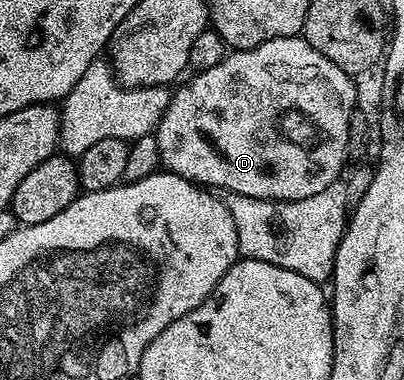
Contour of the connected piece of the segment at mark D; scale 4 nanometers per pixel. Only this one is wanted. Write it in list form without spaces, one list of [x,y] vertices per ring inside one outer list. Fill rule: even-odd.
[[[280,37],[264,41],[247,51],[231,50],[224,57],[224,61],[220,61],[220,65],[212,65],[212,69],[204,69],[191,76],[191,79],[179,91],[175,90],[171,94],[168,109],[156,128],[162,158],[161,166],[171,175],[184,177],[191,183],[199,184],[206,189],[223,187],[223,192],[226,193],[234,192],[246,197],[288,202],[315,196],[316,193],[323,192],[328,185],[332,185],[333,182],[340,179],[342,166],[348,163],[350,150],[348,129],[350,128],[350,115],[356,109],[356,103],[354,103],[355,80],[347,75],[344,69],[340,69],[340,65],[328,61],[328,57],[321,55],[311,43],[306,42],[305,38]]]

